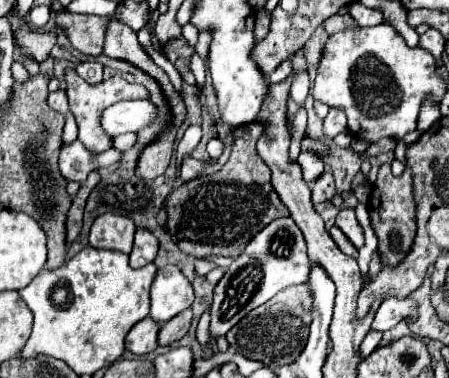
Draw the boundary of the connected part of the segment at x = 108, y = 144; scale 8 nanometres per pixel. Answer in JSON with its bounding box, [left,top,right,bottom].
[65,70,149,154]

